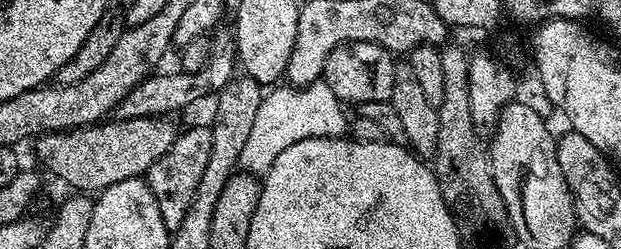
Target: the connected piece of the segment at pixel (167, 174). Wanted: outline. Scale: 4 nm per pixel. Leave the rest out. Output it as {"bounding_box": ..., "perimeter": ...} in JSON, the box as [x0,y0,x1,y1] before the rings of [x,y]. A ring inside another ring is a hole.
{"bounding_box":[146,127,211,233],"perimeter":[[[211,127],[188,128],[177,135],[174,146],[150,166],[146,174],[149,190],[157,199],[158,209],[161,210],[162,222],[165,223],[167,231],[174,233],[186,218],[186,212],[190,210],[190,204],[194,201],[194,194],[206,171],[206,162],[210,159],[211,152]]]}

